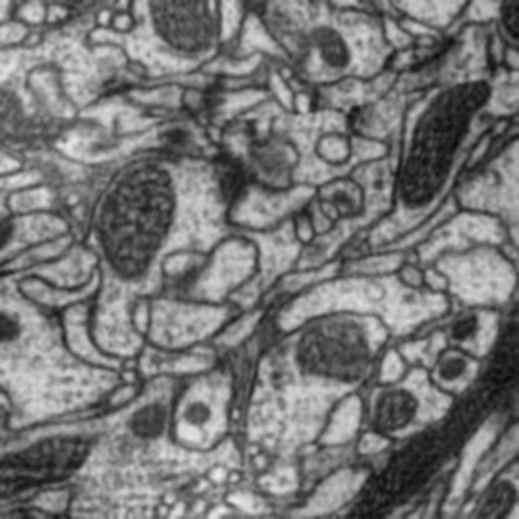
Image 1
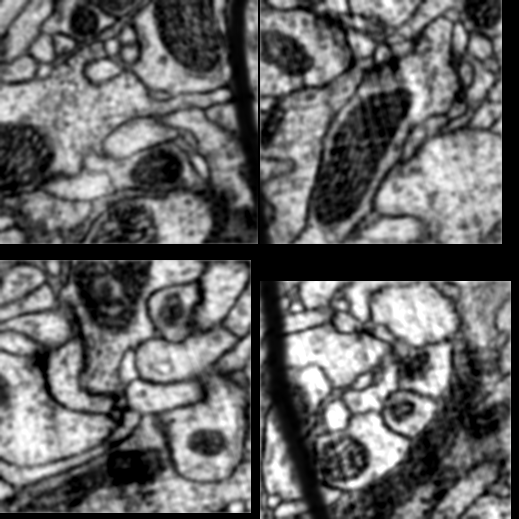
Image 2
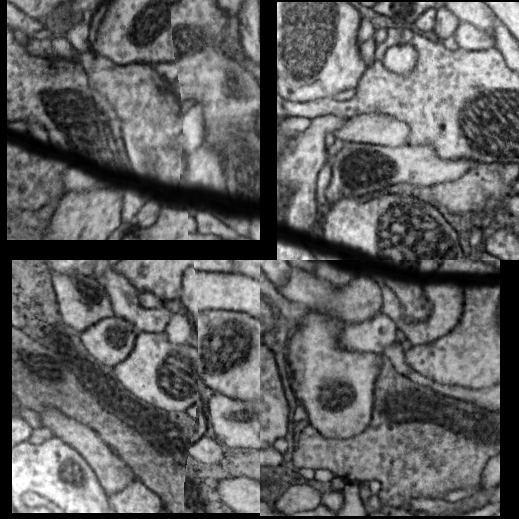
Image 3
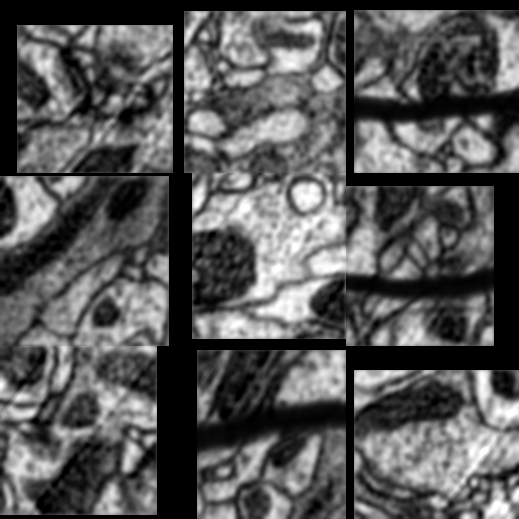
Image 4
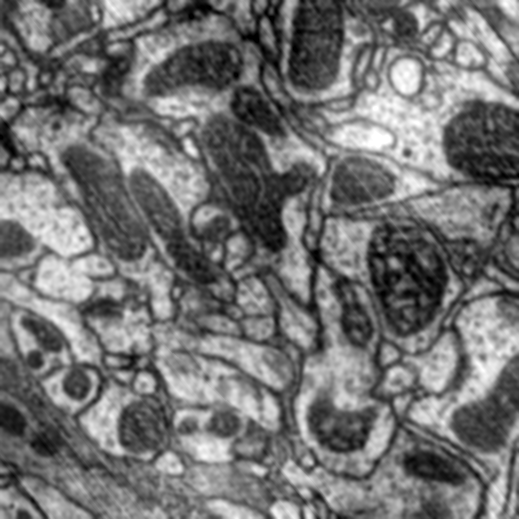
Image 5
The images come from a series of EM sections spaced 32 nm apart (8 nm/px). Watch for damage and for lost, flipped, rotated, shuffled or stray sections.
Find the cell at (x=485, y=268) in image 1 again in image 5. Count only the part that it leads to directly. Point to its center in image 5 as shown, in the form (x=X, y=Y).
(x=61, y=277)

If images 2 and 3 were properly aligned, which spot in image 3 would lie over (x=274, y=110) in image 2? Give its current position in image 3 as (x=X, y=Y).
(x=167, y=80)

